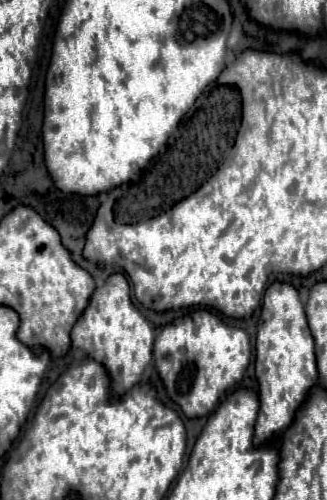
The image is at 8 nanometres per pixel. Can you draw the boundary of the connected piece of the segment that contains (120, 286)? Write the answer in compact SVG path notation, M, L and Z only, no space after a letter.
M122 272L110 274L102 286L94 290L88 306L80 314L72 328L72 344L80 348L86 356L102 362L112 376L112 390L122 394L142 380L144 368L152 360L154 328L144 318L144 314L132 304L130 286Z

